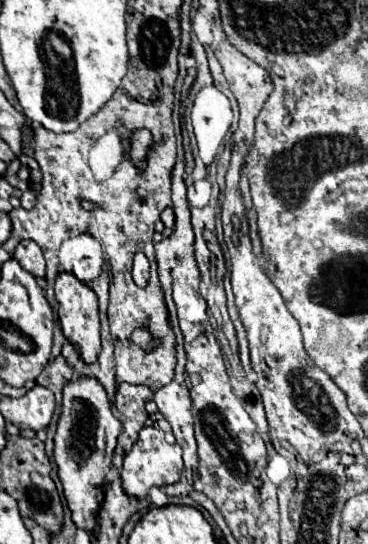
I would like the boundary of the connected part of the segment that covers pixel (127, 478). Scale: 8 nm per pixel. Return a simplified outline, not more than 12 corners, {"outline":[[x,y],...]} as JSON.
{"outline":[[144,427],[124,457],[124,491],[176,483],[184,469],[172,433]]}

